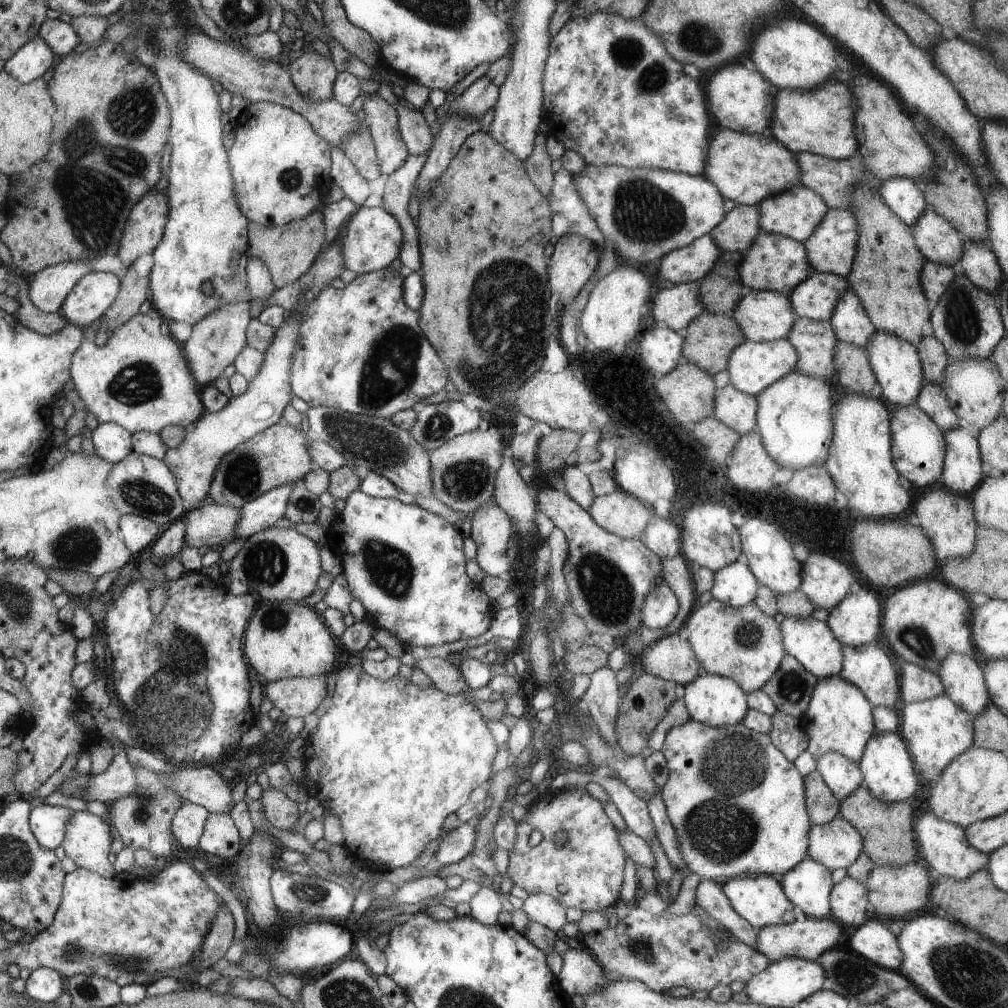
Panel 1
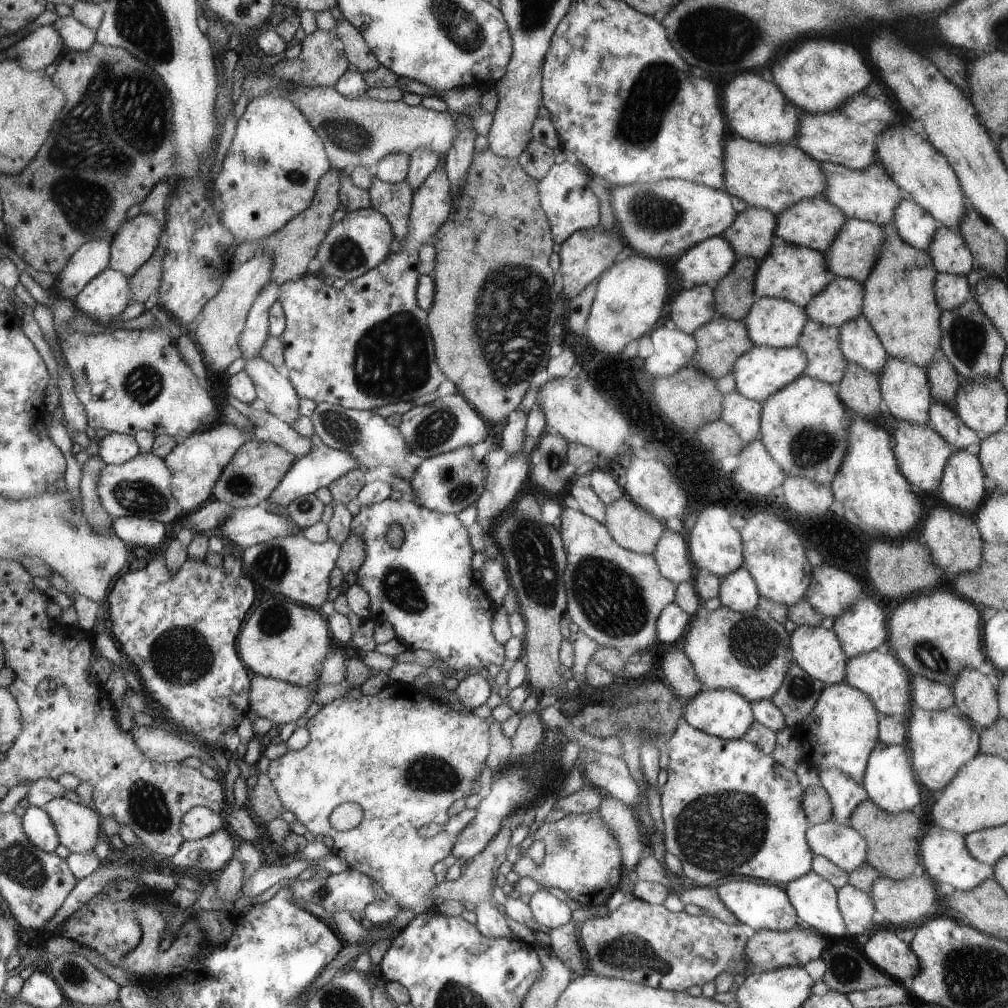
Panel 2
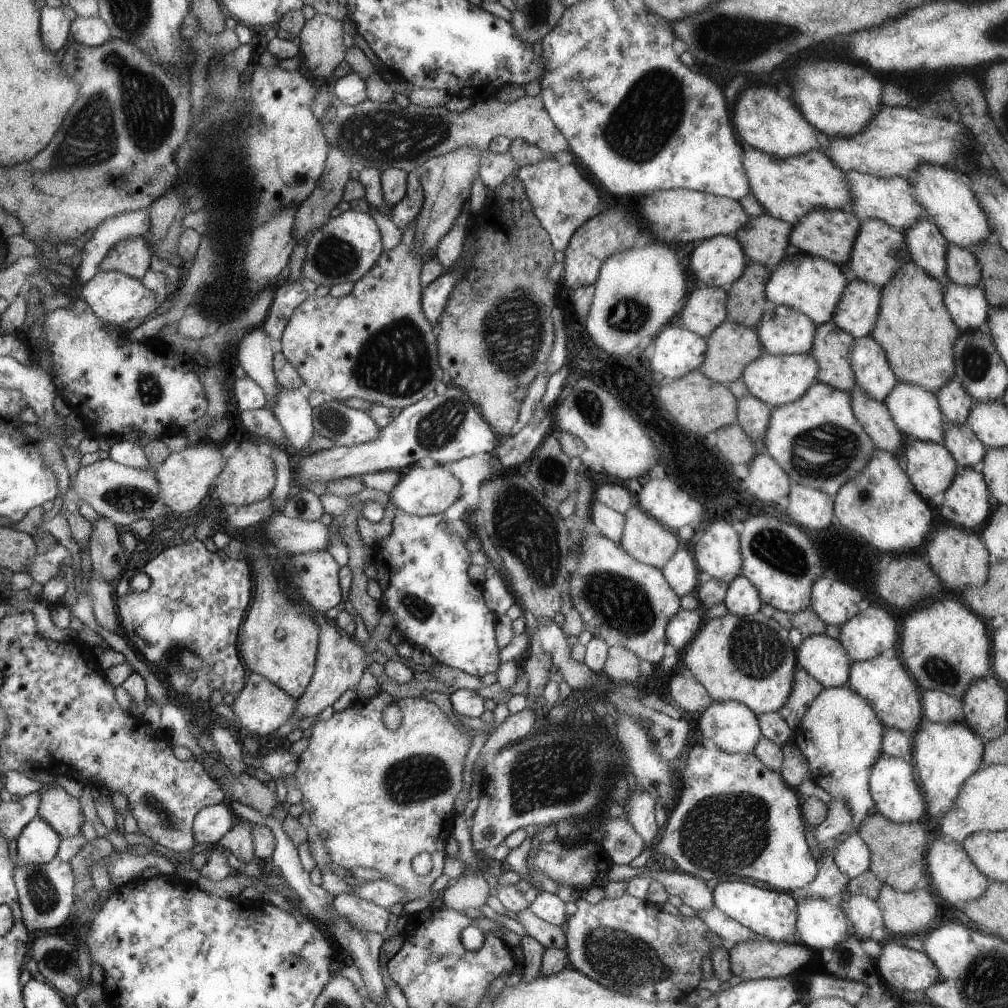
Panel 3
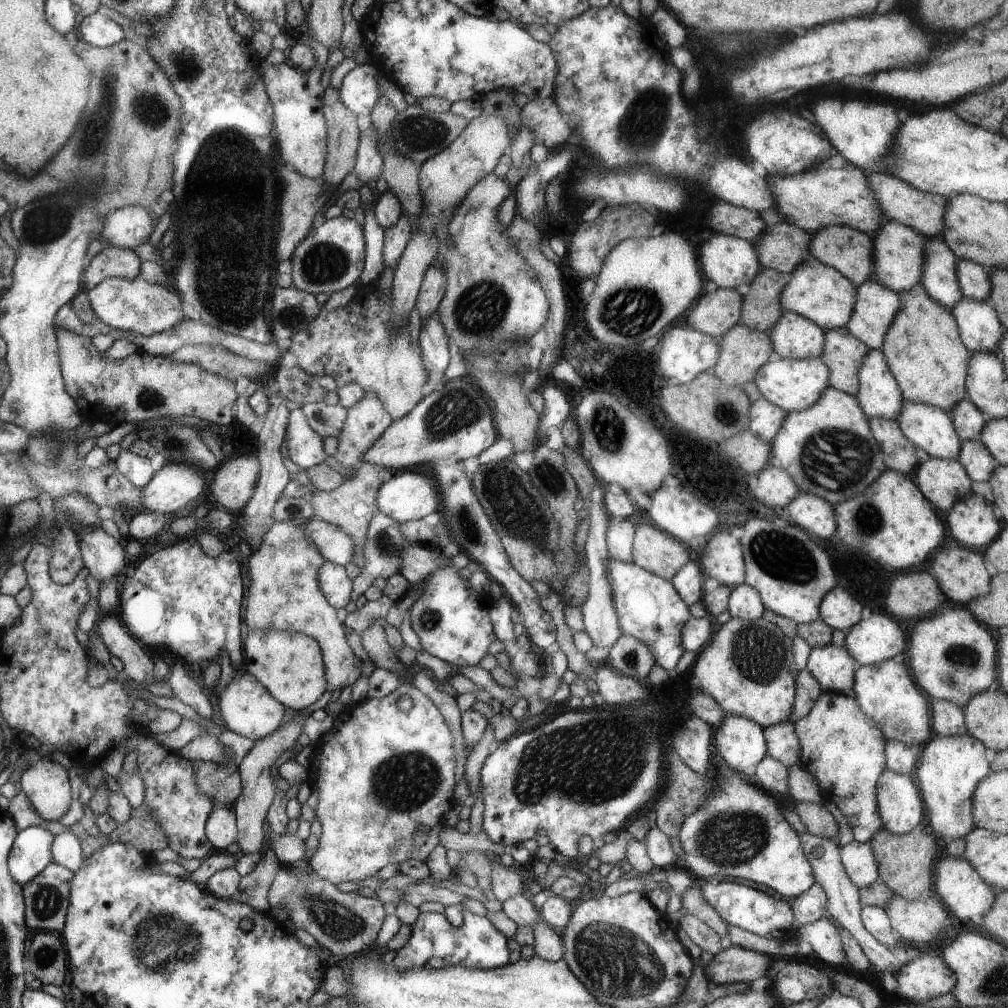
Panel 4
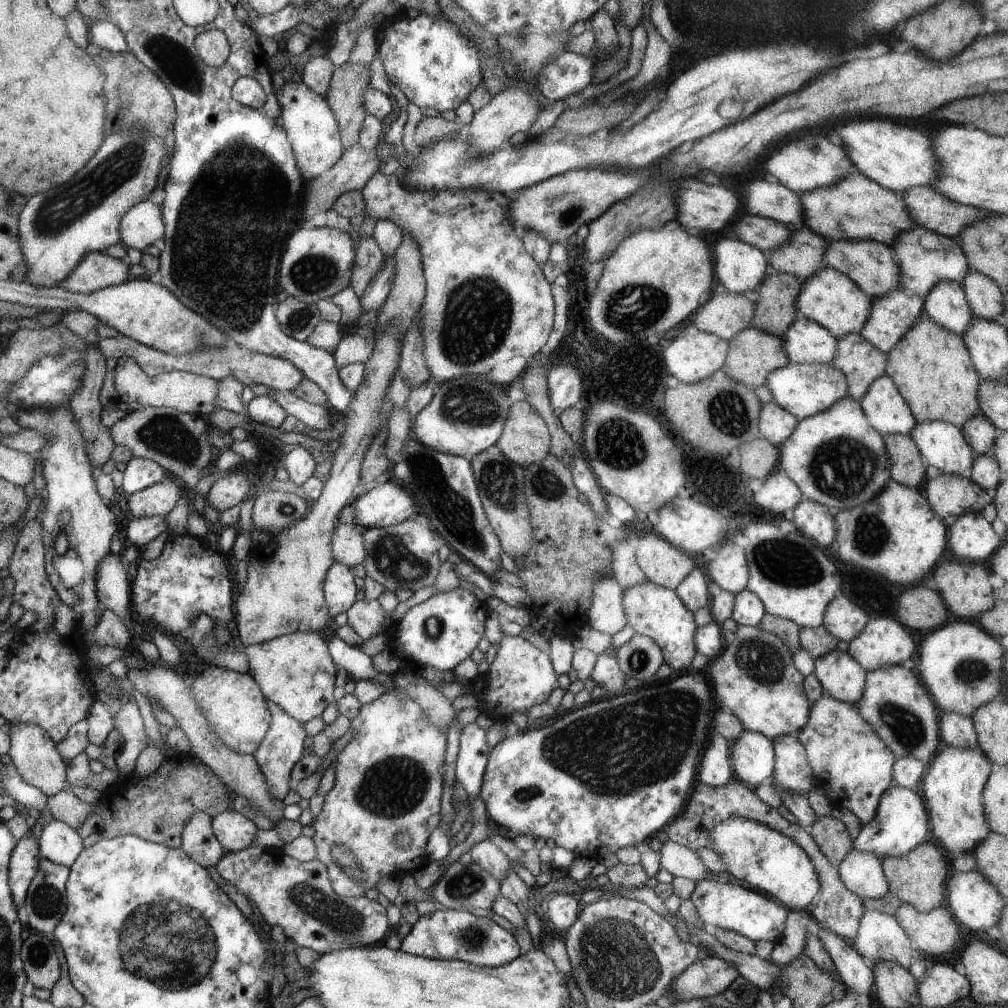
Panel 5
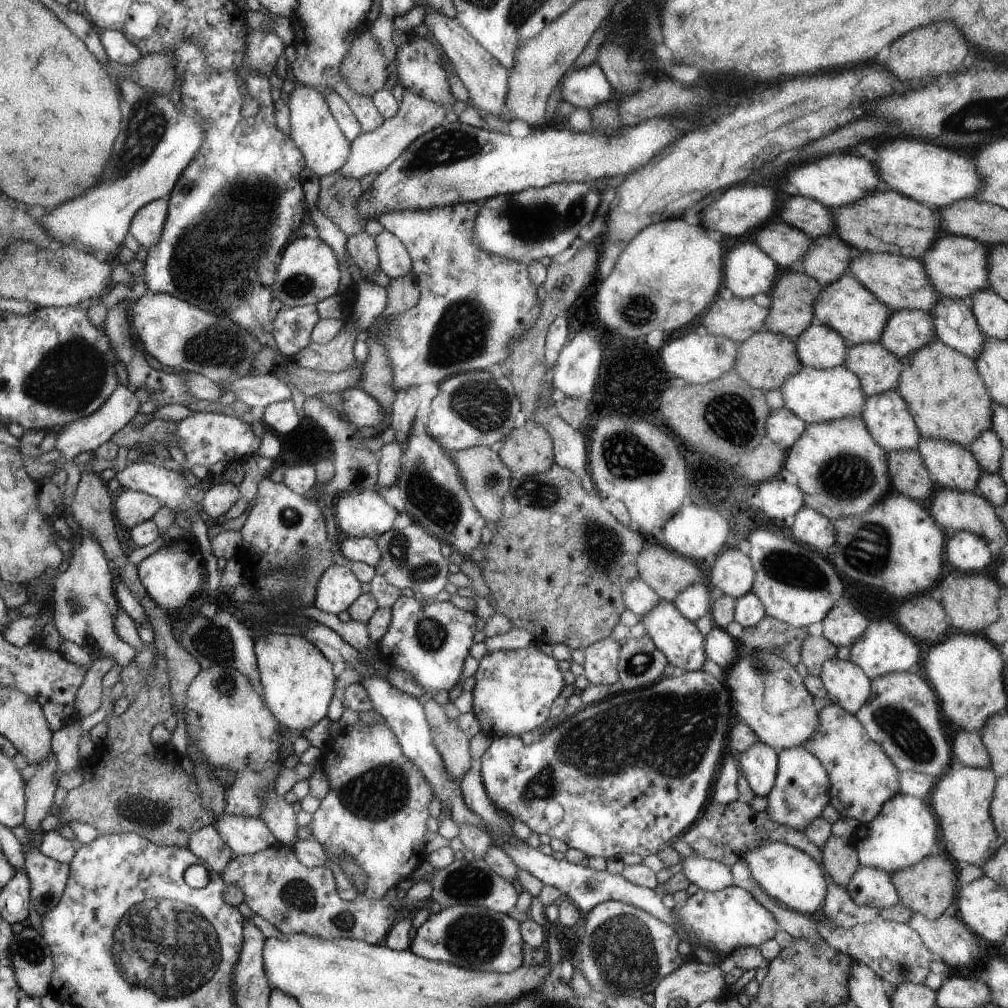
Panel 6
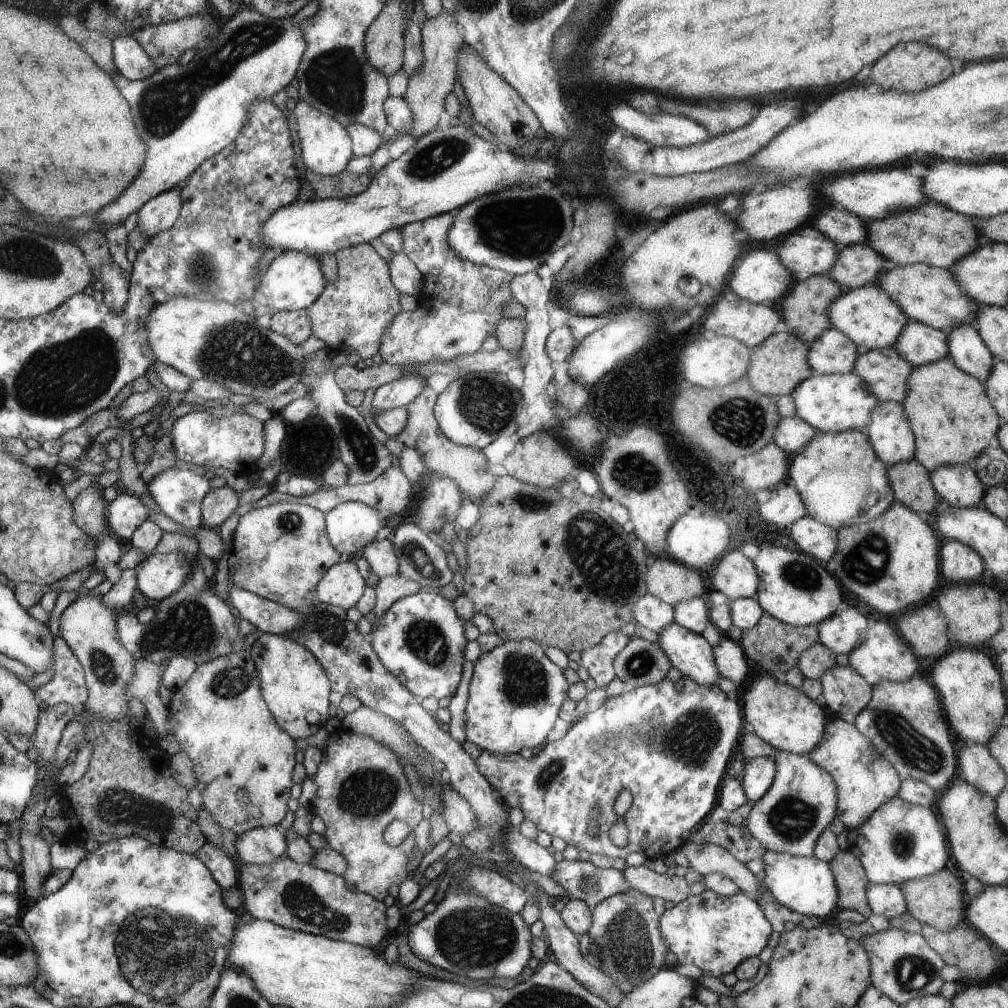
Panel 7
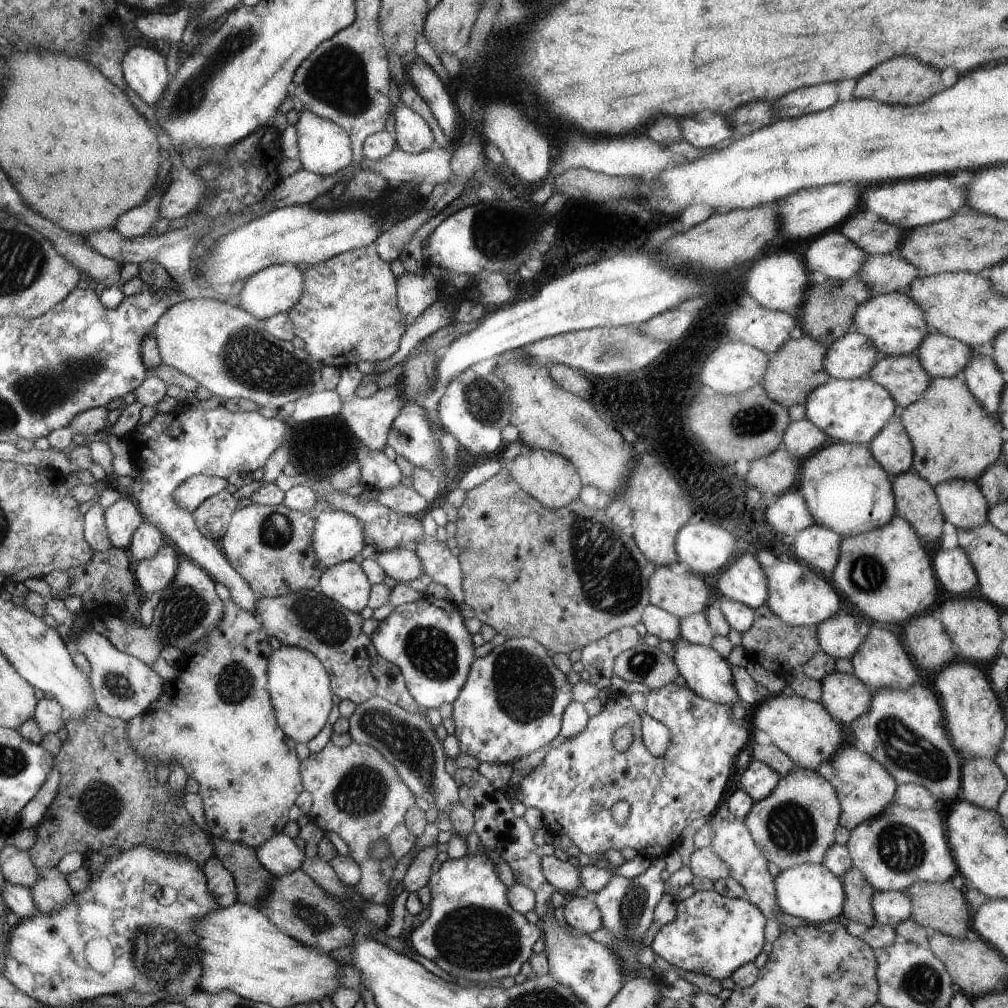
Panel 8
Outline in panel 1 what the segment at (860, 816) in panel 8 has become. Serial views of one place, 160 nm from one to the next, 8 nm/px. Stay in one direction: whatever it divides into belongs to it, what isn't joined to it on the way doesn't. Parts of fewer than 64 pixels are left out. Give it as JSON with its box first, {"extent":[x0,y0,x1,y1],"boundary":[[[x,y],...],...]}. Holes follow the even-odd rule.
{"extent":[800,674,875,764],"boundary":[[[839,674],[819,679],[804,715],[800,718],[802,728],[808,735],[812,756],[817,759],[827,752],[839,752],[856,764],[863,755],[867,742],[875,736],[873,707],[862,691]]]}

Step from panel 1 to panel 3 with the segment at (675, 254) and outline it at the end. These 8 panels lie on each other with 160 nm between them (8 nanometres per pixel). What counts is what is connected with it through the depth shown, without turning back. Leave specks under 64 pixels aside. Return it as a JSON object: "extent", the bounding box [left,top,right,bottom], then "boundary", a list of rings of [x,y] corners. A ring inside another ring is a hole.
{"extent":[690,235,748,287],"boundary":[[[720,235],[697,243],[690,254],[692,274],[708,287],[734,284],[748,263],[733,235]]]}

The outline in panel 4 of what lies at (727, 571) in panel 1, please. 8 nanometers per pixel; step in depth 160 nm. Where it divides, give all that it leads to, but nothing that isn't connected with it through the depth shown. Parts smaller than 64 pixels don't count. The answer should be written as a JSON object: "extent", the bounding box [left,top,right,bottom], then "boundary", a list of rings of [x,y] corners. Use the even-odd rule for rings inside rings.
{"extent":[727,582,765,620],"boundary":[[[744,582],[731,589],[727,611],[732,617],[756,620],[763,616],[765,606],[762,604],[759,592]]]}

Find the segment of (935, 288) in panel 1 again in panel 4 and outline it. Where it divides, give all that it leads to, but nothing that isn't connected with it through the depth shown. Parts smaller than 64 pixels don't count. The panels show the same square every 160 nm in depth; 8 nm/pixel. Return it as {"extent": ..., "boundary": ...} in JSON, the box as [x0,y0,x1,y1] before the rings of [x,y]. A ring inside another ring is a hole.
{"extent":[951,297,1006,352],"boundary":[[[962,297],[951,313],[957,322],[960,338],[969,351],[997,352],[1006,329],[987,301]]]}

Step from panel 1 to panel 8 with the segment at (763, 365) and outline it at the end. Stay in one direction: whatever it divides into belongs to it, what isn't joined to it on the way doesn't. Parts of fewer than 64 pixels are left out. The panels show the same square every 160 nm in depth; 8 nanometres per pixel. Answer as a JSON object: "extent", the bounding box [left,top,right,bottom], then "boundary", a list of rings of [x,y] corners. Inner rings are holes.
{"extent":[806,377,900,446],"boundary":[[[831,377],[826,384],[810,392],[806,404],[806,419],[835,442],[868,446],[886,424],[900,415],[892,394],[874,383],[870,378],[836,379]]]}

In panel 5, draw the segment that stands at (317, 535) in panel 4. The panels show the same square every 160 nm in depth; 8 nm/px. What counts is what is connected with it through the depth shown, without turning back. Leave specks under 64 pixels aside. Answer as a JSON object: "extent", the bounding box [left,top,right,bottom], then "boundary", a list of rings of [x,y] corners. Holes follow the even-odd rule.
{"extent":[332,522,366,568],"boundary":[[[354,522],[337,526],[337,532],[332,540],[332,557],[335,562],[351,568],[364,562],[366,548],[362,534],[364,530],[359,529]]]}

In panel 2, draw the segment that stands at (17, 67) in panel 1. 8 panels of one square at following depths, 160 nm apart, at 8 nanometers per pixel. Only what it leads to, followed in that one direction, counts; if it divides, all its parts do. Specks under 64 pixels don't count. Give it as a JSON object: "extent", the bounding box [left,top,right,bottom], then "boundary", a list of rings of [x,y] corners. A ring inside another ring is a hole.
{"extent":[1,24,65,70],"boundary":[[[49,24],[29,33],[23,40],[1,52],[5,59],[18,60],[22,68],[44,70],[48,64],[56,62],[56,58],[65,49],[62,36],[56,26]]]}

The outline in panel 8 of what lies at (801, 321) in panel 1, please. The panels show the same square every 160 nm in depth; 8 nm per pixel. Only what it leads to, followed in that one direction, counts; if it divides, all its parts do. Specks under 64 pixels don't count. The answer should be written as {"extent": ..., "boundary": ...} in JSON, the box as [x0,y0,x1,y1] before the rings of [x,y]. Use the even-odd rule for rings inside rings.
{"extent":[868,353,934,412],"boundary":[[[916,353],[908,356],[880,356],[878,364],[870,368],[868,378],[892,394],[898,412],[920,400],[934,380],[922,368]]]}

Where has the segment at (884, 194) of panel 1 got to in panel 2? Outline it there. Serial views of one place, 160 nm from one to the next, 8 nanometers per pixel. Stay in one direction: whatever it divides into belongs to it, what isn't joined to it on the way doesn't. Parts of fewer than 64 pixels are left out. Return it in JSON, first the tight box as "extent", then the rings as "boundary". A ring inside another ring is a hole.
{"extent":[894,197,940,252],"boundary":[[[910,197],[904,198],[894,212],[894,227],[906,244],[928,252],[940,228],[938,222],[927,214]]]}

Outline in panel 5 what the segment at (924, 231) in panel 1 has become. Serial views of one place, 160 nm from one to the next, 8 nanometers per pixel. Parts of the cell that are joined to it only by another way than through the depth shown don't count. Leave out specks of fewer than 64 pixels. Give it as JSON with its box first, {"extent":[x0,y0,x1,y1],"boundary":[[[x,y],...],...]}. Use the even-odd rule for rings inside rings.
{"extent":[961,271,1006,320],"boundary":[[[971,271],[961,286],[974,317],[998,320],[1004,312],[1006,298],[1004,290],[998,284],[978,271]]]}

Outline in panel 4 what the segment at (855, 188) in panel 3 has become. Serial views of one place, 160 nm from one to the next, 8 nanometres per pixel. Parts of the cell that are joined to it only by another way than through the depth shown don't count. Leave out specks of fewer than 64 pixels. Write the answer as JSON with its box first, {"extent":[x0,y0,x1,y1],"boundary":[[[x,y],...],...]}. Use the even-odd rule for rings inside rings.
{"extent":[868,173,947,237],"boundary":[[[868,173],[869,187],[878,201],[884,218],[916,229],[926,237],[941,236],[947,200],[942,195],[927,193],[910,186],[902,179],[886,173]]]}

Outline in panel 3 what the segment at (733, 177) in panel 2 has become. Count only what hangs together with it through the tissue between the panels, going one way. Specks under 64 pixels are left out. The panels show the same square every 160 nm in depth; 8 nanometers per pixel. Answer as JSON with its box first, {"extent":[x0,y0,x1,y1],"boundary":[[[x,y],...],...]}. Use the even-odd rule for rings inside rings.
{"extent":[743,148,853,226],"boundary":[[[746,148],[743,167],[749,180],[749,193],[763,206],[764,212],[792,226],[807,212],[826,208],[848,210],[853,204],[853,191],[847,185],[843,170],[820,148],[783,159]]]}

